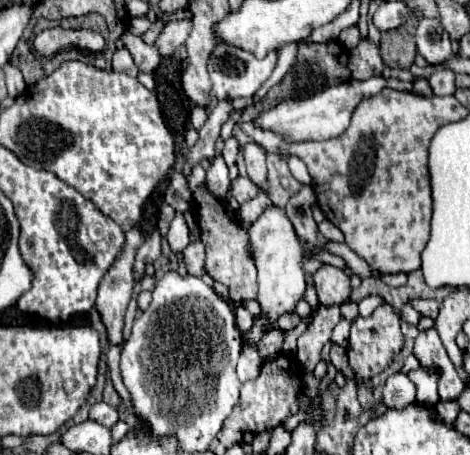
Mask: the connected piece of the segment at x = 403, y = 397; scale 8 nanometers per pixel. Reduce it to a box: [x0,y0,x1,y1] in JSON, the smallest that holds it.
[382,372,416,410]

